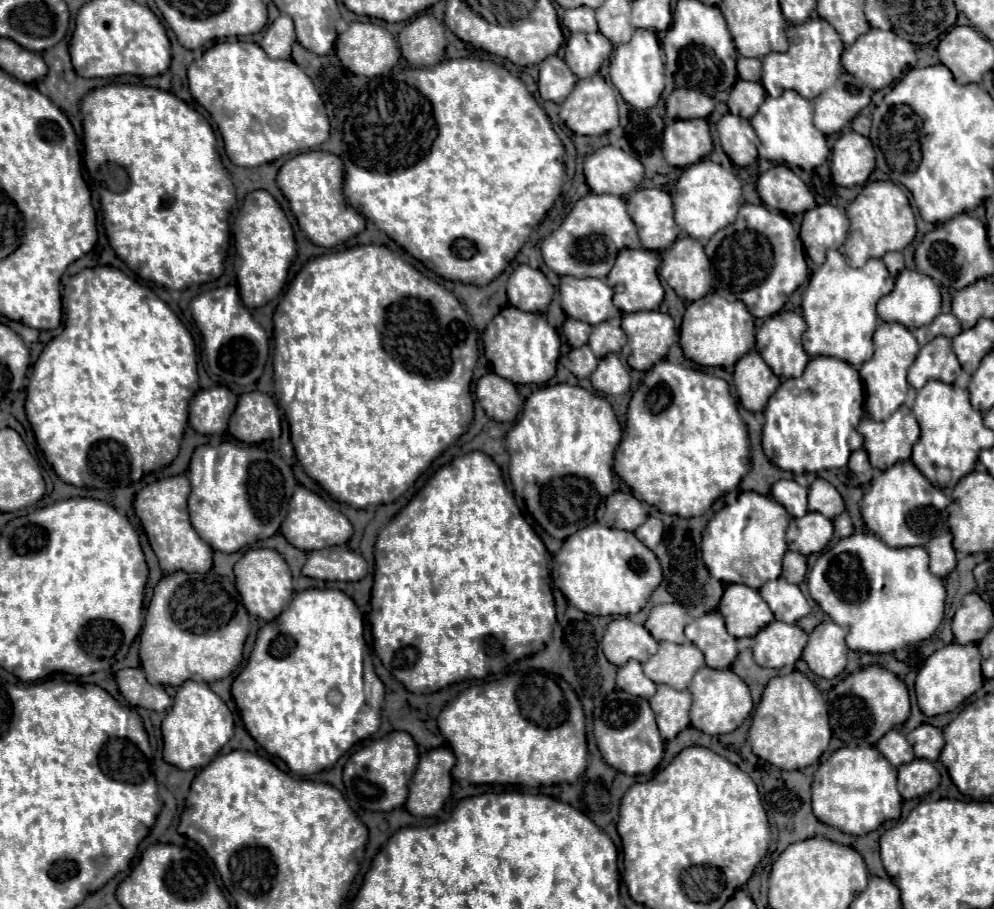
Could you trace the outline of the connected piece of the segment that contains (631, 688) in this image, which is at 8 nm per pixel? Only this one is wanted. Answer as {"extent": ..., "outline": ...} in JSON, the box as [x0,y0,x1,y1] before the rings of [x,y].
{"extent":[616,661,656,699],"outline":[[[628,661],[626,665],[618,669],[616,687],[636,697],[644,697],[644,699],[650,699],[656,691],[656,685],[644,675],[642,665],[638,661]]]}

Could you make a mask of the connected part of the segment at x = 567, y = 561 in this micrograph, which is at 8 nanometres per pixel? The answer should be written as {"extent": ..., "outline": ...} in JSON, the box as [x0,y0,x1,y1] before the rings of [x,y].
{"extent":[552,523,662,617],"outline":[[[596,523],[564,541],[562,549],[554,555],[552,579],[568,603],[584,613],[596,617],[630,615],[638,613],[660,585],[662,569],[656,555],[634,533]]]}

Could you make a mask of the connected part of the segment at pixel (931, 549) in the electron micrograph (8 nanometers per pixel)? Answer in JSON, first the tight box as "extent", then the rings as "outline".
{"extent":[926,533,956,577],"outline":[[[944,533],[934,537],[926,551],[930,555],[930,571],[938,577],[946,577],[956,567],[956,551],[952,547],[952,535]]]}

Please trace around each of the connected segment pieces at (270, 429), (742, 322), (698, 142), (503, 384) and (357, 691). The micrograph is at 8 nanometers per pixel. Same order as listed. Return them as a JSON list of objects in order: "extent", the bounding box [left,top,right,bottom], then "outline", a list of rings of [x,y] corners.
[{"extent":[230,391,280,443],"outline":[[[250,391],[240,395],[230,421],[230,433],[242,443],[260,443],[280,437],[278,407],[270,395]]]},{"extent":[680,293,754,367],"outline":[[[718,293],[692,301],[686,307],[680,327],[680,347],[686,359],[702,367],[734,367],[744,353],[754,349],[754,317],[742,301],[726,301]]]},{"extent":[664,119,712,167],"outline":[[[678,119],[664,129],[664,159],[674,167],[688,167],[708,157],[712,151],[712,135],[706,119]]]},{"extent":[476,373,520,423],"outline":[[[488,373],[476,383],[476,399],[486,415],[500,423],[514,421],[520,409],[520,395],[516,387],[512,381],[496,377],[496,373]]]},{"extent":[232,589,384,775],"outline":[[[338,589],[298,591],[288,609],[258,631],[246,667],[232,683],[232,697],[240,709],[246,731],[270,755],[280,757],[296,775],[312,775],[330,769],[352,745],[380,727],[384,685],[375,673],[371,651],[365,646],[373,643],[372,629],[369,622],[364,626],[362,618],[364,615],[358,611],[356,603]]]}]

